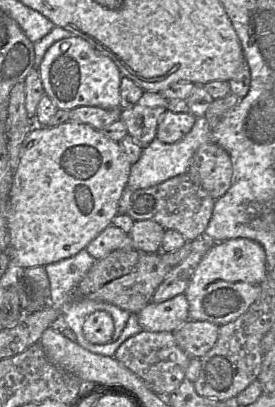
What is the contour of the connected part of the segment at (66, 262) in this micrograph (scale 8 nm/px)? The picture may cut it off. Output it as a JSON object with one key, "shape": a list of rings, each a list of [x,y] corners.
{"shape":[[[84,249],[70,258],[60,260],[44,267],[50,283],[50,298],[47,306],[53,306],[61,311],[61,314],[67,321],[68,327],[75,333],[76,341],[78,341],[77,343],[79,345],[81,345],[81,336],[86,338],[83,331],[84,322],[93,312],[102,310],[108,312],[112,316],[115,331],[110,342],[117,341],[131,314],[130,312],[107,302],[94,301],[79,297],[78,285],[95,261],[96,260],[86,251],[86,249]]]}

